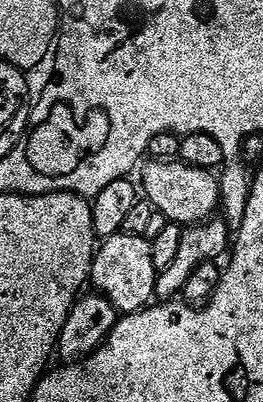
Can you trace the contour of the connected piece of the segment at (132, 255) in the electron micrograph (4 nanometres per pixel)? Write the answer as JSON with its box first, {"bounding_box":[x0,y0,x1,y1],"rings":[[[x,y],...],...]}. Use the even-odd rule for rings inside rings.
{"bounding_box":[90,233,157,315],"rings":[[[117,233],[106,237],[98,247],[93,257],[92,274],[90,281],[100,295],[105,296],[117,308],[118,313],[122,315],[133,315],[136,312],[142,312],[147,308],[155,298],[154,286],[157,284],[157,274],[155,270],[154,254],[152,241],[144,236],[127,235]]]}

